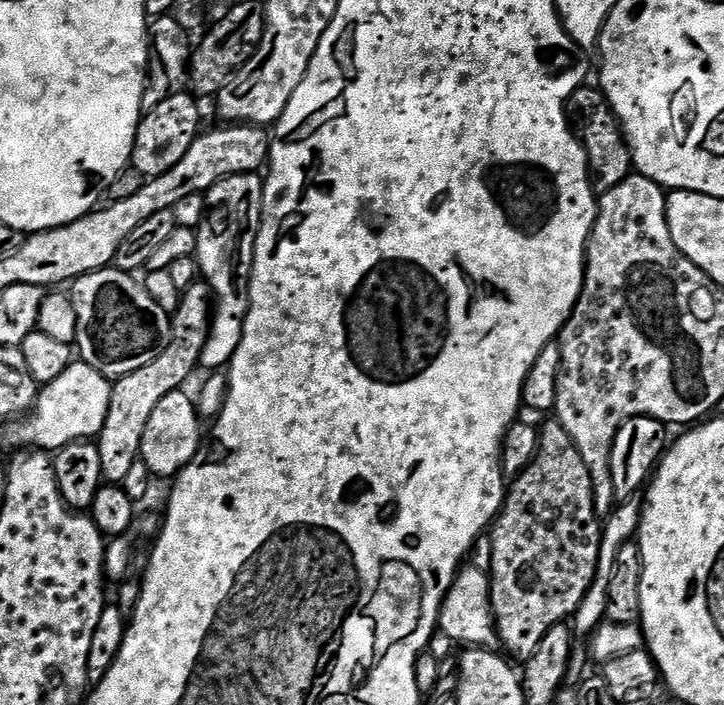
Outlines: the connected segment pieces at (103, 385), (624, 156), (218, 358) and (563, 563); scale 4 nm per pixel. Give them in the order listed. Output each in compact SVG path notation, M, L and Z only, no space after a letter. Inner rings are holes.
M73 362L62 378L54 378L54 382L39 389L32 411L19 422L9 423L12 425L5 430L4 440L15 450L43 450L52 454L75 440L95 438L106 422L111 393L109 377L94 370L94 366Z
M582 86L579 90L568 99L566 109L571 127L580 138L580 143L584 145L588 155L588 174L592 177L592 187L597 193L603 194L618 186L627 176L633 175L634 165L632 163L632 152L628 149L628 141L624 139L624 131L620 128L620 121L616 119L614 110L610 102L604 97L604 93L599 87Z
M254 172L222 178L206 193L204 223L196 229L195 257L203 283L211 286L214 297L212 329L200 355L200 364L208 370L227 369L234 350L238 350L238 342L242 342L263 197L264 181Z
M555 418L549 420L545 428L539 429L540 446L536 449L535 458L529 462L527 470L511 481L500 514L490 528L492 614L496 617L499 643L502 648L504 644L503 651L516 662L528 660L530 654L538 650L538 642L546 638L550 626L558 626L575 617L598 570L602 520L594 510L590 470L586 470L586 462L582 462L578 446L574 446L560 421Z

